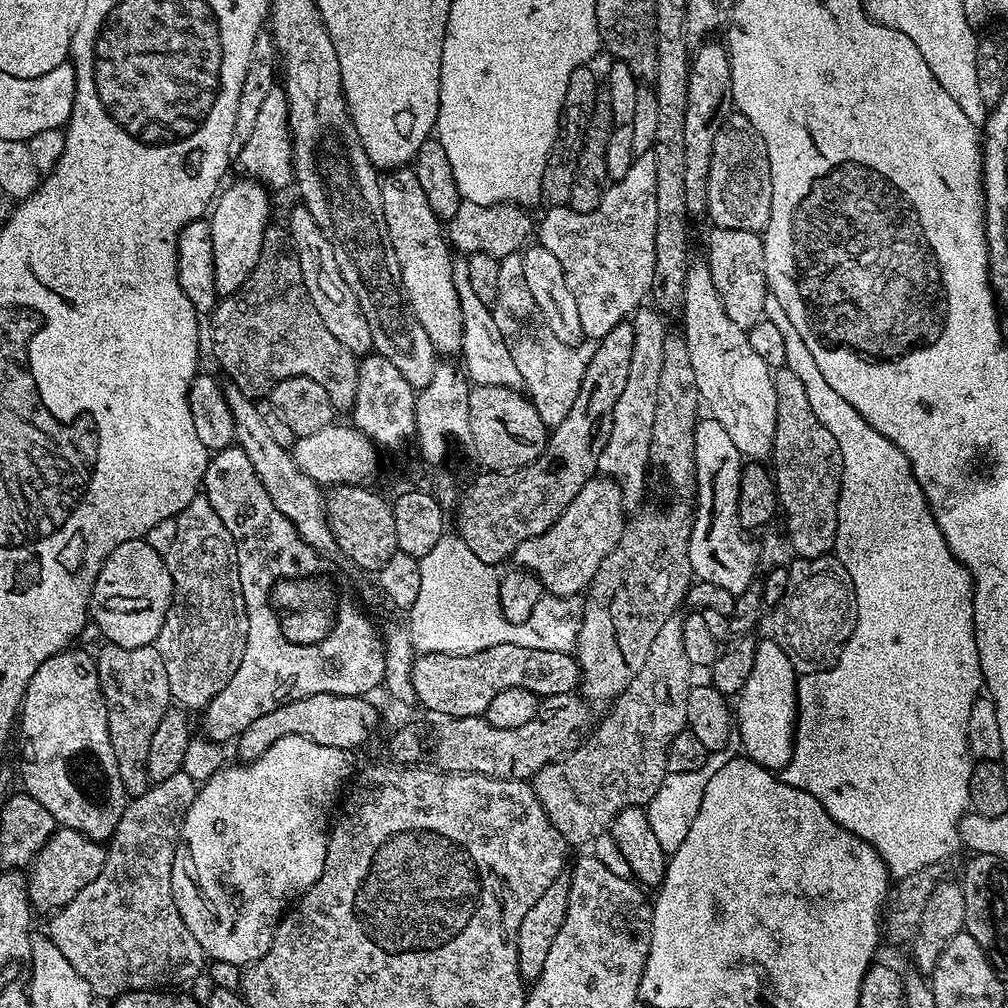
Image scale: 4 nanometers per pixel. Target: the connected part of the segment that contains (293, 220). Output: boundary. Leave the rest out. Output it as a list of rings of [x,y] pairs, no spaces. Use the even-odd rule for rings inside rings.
[[[297,204],[290,212],[286,221],[289,236],[299,256],[299,266],[302,269],[303,284],[318,314],[322,315],[322,322],[326,330],[333,334],[342,346],[351,350],[357,358],[363,358],[373,351],[373,335],[370,324],[362,314],[362,306],[358,296],[346,283],[346,278],[338,267],[338,260],[334,255],[334,246],[326,238],[325,231],[318,226],[310,210],[303,204]]]

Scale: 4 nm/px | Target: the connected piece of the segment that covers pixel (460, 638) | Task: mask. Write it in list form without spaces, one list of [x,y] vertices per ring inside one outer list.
[[[446,534],[438,538],[434,550],[430,550],[430,554],[420,559],[420,569],[422,582],[418,589],[418,599],[407,613],[408,621],[406,621],[408,634],[412,637],[412,647],[417,653],[469,656],[478,654],[478,650],[486,650],[490,646],[517,643],[517,625],[506,622],[502,614],[497,569],[491,564],[482,562],[482,558],[477,558],[458,534]]]

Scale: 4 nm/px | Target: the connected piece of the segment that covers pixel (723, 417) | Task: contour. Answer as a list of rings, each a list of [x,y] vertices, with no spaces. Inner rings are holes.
[[[692,262],[688,265],[683,320],[682,331],[686,338],[686,346],[690,346],[690,362],[694,366],[694,378],[697,380],[700,399],[707,413],[722,424],[743,456],[754,462],[767,459],[772,453],[774,430],[777,428],[777,394],[774,392],[774,372],[758,354],[758,350],[754,350],[754,346],[750,346],[748,332],[727,316],[726,306],[722,306],[722,298],[718,298],[718,290],[714,286],[714,278],[707,263]]]

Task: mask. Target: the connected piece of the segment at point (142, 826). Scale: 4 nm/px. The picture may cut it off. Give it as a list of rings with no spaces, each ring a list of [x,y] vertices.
[[[182,770],[178,774],[173,774],[172,777],[166,778],[166,782],[158,782],[157,784],[152,784],[147,790],[141,794],[141,796],[131,797],[125,803],[124,813],[122,814],[122,818],[118,822],[118,826],[114,830],[114,834],[112,835],[111,840],[107,841],[106,851],[104,853],[104,865],[102,866],[102,870],[96,877],[94,877],[91,882],[89,882],[82,890],[78,890],[78,894],[75,898],[71,900],[69,904],[63,904],[61,908],[55,909],[51,913],[50,919],[52,921],[48,924],[48,929],[46,929],[46,935],[49,940],[51,940],[54,946],[58,946],[58,950],[62,950],[62,955],[65,956],[66,962],[70,962],[70,966],[74,966],[74,970],[78,970],[78,974],[82,978],[86,978],[86,982],[90,982],[90,990],[92,991],[93,997],[96,998],[115,998],[120,995],[126,994],[128,991],[146,991],[148,989],[159,989],[164,990],[169,986],[174,986],[170,984],[184,984],[184,986],[191,985],[192,981],[196,979],[197,976],[201,975],[205,971],[206,968],[206,957],[204,951],[202,950],[202,946],[198,946],[198,938],[194,938],[194,934],[190,934],[189,928],[186,926],[186,922],[182,922],[182,914],[178,914],[178,906],[176,905],[176,897],[178,895],[177,889],[172,889],[172,867],[176,864],[176,843],[179,845],[182,840],[182,829],[184,826],[184,815],[186,814],[186,810],[190,810],[190,806],[194,802],[194,798],[196,797],[196,793],[198,791],[197,781],[191,780],[190,777],[187,776],[185,772]]]

